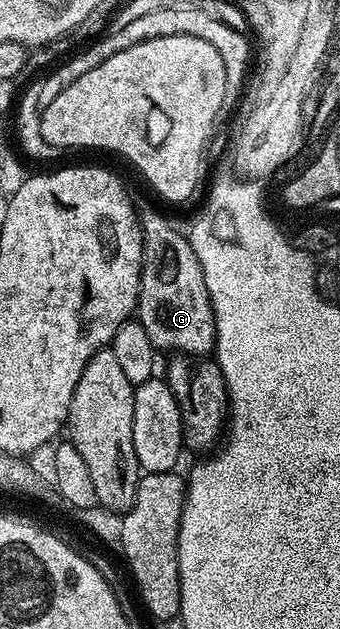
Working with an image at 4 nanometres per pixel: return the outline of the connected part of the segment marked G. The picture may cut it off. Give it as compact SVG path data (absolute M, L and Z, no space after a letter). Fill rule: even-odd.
M142 211L142 288L138 290L137 322L159 352L174 351L178 357L206 357L215 350L214 310L208 289L202 286L200 261L189 238L182 235L158 211Z

